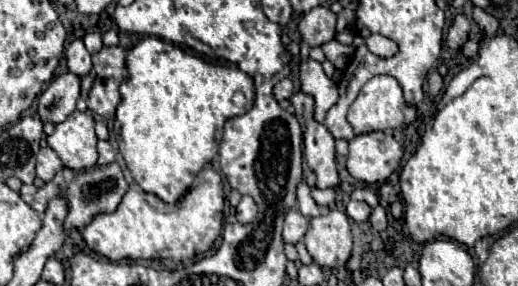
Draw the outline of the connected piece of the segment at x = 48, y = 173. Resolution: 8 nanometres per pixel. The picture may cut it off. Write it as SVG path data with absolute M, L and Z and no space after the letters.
M42 148L38 152L38 160L36 160L36 174L38 178L42 178L44 182L50 182L54 178L54 174L62 168L62 162L58 158L58 154L52 148Z

